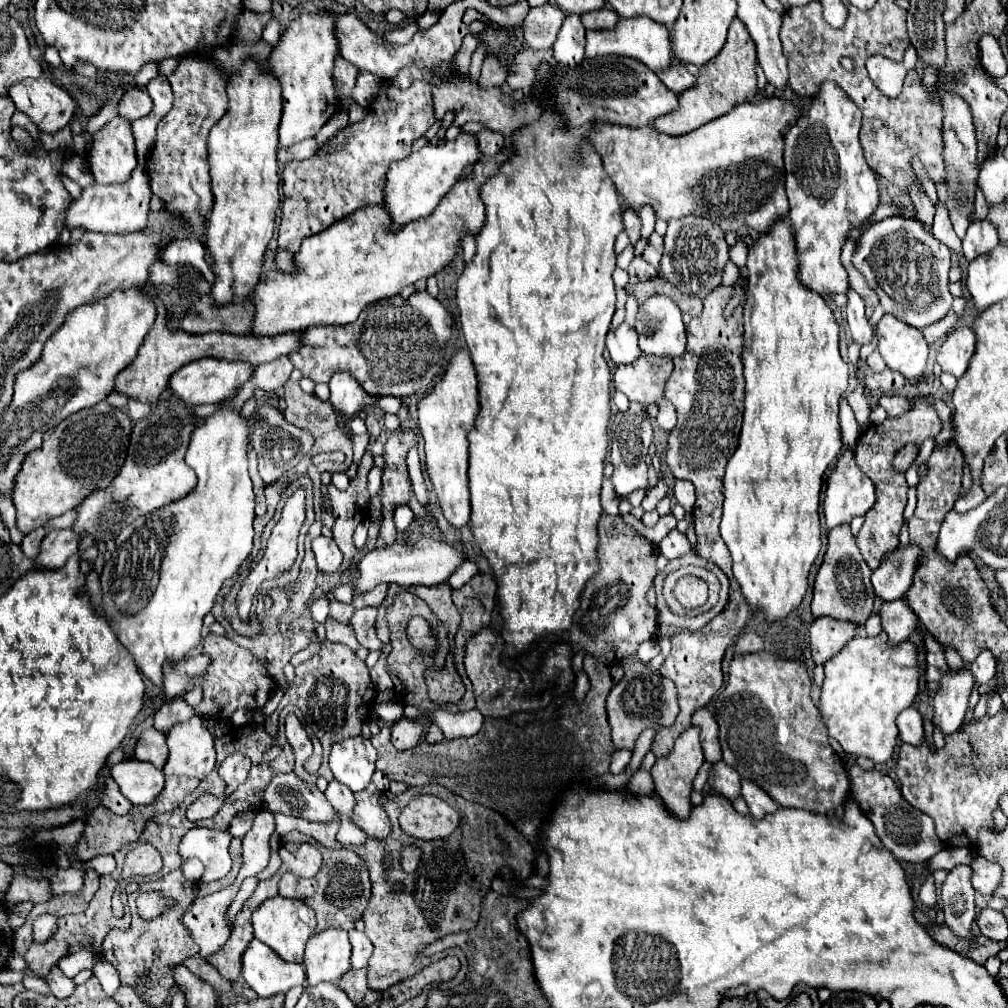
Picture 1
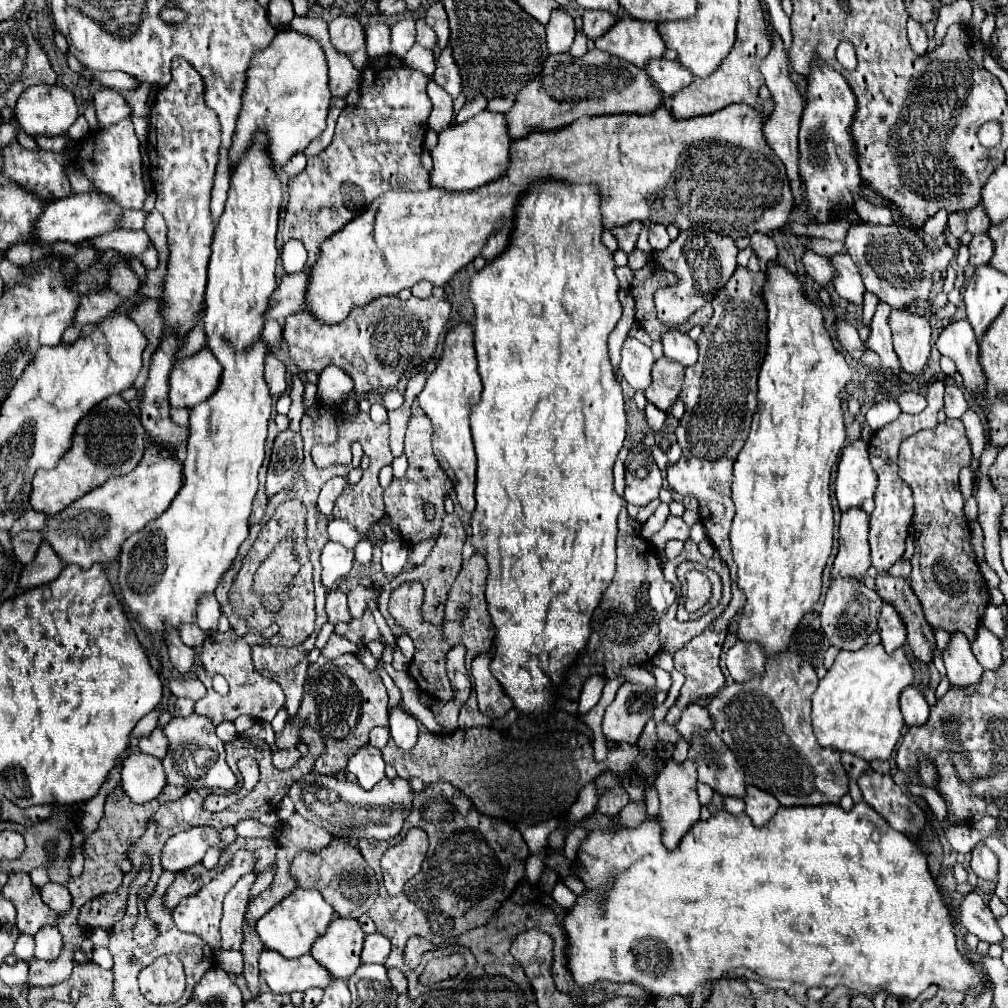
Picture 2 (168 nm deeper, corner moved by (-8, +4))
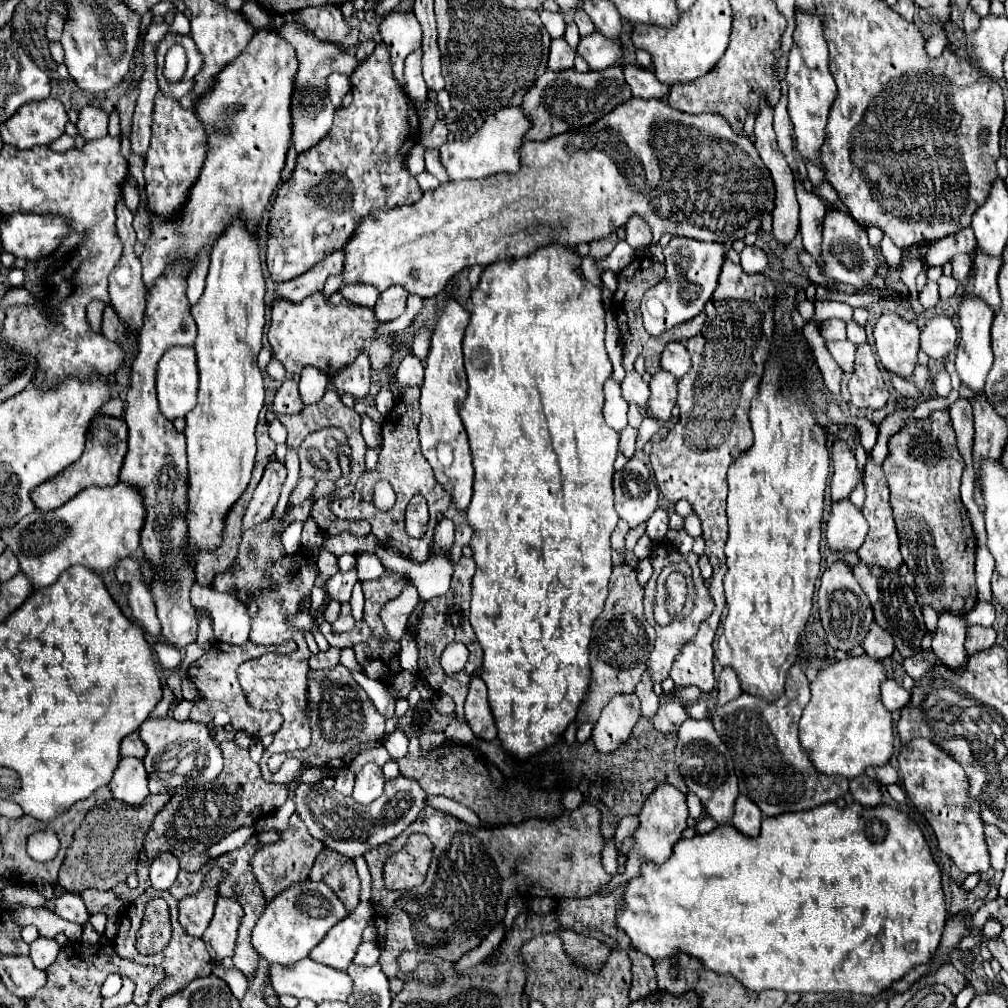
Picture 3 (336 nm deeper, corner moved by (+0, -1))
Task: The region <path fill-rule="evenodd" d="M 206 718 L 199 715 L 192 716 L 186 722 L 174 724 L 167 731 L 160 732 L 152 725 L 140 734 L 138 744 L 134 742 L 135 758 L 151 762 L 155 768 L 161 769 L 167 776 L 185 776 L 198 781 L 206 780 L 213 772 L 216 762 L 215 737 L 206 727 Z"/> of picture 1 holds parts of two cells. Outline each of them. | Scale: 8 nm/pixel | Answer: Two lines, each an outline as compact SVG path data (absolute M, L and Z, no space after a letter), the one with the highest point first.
M199 715L192 716L186 722L174 724L164 732L166 744L169 750L167 761L161 772L167 776L185 776L198 781L206 780L208 774L213 772L216 762L215 737L206 727L206 718Z
M152 725L140 734L138 744L134 742L135 758L151 762L155 768L162 769L169 756L169 750L166 744L166 735L156 730Z

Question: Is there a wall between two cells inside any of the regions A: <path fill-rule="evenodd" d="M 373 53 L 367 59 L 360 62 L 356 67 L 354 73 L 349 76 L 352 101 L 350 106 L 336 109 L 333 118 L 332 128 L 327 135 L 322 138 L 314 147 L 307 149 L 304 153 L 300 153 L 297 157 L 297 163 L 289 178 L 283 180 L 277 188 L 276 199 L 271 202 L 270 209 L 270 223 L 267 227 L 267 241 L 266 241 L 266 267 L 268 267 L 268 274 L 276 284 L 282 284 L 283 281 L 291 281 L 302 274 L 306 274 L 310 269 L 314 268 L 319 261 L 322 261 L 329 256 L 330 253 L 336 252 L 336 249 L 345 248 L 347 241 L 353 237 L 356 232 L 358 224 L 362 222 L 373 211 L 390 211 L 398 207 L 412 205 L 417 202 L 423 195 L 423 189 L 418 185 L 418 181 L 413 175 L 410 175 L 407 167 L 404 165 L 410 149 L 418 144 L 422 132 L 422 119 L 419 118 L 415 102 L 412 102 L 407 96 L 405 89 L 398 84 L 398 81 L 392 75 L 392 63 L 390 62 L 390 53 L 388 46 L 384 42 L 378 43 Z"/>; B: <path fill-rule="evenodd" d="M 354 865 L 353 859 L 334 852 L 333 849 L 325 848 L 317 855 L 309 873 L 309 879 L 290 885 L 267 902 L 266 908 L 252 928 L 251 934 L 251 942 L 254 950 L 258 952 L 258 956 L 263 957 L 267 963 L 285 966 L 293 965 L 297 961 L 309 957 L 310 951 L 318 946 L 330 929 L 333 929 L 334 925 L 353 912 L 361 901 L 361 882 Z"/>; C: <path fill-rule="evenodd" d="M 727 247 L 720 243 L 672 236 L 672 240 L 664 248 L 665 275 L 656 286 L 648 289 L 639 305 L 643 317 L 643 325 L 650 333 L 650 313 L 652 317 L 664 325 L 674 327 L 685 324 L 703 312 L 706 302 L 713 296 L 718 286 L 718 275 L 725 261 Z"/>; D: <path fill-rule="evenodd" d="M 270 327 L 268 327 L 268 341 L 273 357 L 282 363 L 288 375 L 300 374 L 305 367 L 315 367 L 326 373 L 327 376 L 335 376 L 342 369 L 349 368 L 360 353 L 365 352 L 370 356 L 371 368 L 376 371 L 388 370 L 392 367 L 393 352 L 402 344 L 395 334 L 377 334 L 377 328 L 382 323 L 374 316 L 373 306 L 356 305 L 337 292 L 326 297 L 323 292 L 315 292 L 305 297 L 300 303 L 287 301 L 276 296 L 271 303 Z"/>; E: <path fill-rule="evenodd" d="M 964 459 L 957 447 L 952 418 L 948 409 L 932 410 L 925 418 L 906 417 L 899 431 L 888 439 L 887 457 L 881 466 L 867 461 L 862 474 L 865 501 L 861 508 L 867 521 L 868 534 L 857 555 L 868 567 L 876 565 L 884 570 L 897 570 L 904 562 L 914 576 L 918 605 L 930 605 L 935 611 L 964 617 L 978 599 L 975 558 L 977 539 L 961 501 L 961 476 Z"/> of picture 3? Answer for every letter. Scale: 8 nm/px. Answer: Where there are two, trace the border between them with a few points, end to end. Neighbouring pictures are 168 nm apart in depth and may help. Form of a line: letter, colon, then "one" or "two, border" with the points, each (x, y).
A: one
B: two, border (309, 879), (325, 882), (350, 912)
C: one
D: one
E: two, border (881, 466), (889, 489), (889, 505), (897, 533), (898, 548), (903, 561)

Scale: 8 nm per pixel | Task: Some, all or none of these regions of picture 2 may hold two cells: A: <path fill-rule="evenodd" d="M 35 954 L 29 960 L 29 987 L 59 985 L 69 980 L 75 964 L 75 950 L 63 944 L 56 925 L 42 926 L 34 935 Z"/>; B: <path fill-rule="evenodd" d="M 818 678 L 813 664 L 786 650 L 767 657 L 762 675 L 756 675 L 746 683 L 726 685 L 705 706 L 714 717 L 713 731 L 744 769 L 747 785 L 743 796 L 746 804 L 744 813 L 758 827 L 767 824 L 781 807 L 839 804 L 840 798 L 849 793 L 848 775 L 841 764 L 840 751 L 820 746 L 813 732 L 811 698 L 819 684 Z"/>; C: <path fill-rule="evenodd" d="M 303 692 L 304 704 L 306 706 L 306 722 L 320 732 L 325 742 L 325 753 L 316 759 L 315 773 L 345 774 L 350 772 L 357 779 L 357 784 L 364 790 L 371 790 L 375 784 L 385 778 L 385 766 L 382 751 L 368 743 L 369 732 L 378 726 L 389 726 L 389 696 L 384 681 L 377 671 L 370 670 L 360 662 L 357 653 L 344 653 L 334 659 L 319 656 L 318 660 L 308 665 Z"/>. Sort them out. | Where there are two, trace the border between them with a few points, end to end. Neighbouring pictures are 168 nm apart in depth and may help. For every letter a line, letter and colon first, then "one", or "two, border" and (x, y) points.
A: two, border (63, 944), (58, 955), (53, 959), (45, 960), (35, 957)
B: two, border (747, 785), (751, 784), (767, 791), (781, 806)
C: two, border (367, 743), (364, 743), (347, 760), (346, 771)

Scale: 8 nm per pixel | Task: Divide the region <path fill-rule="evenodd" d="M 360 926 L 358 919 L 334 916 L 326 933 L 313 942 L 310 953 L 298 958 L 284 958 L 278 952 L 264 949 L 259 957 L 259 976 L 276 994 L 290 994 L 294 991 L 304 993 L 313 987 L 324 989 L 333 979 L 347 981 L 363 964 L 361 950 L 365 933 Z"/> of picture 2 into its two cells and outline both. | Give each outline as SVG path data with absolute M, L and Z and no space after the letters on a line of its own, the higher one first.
M334 916L326 933L313 942L310 954L335 980L347 981L347 978L359 968L360 964L363 964L361 961L361 950L365 933L360 926L358 919Z
M264 949L259 957L259 976L276 994L304 993L313 987L324 989L333 981L330 973L310 953L298 958L284 958L269 949Z

